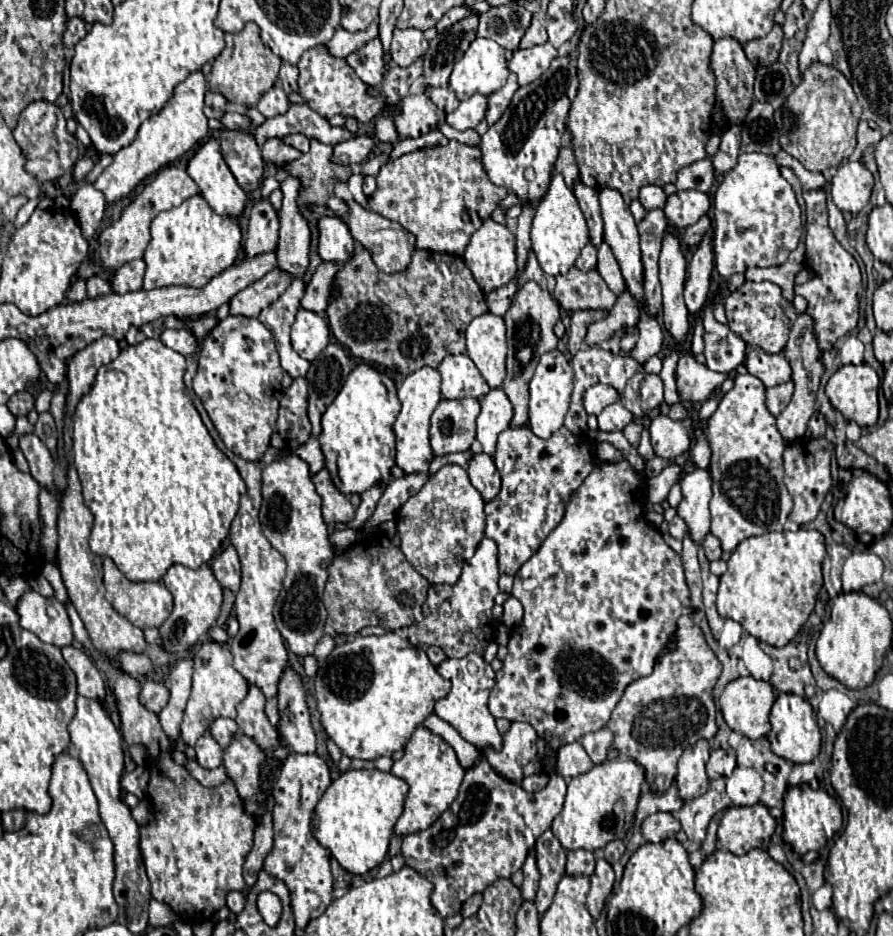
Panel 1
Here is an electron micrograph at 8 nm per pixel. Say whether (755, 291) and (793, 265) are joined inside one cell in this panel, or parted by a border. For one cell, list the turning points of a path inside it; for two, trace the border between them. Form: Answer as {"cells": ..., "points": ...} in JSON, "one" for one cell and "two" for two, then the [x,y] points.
{"cells":"two","points":[[747,279],[749,281],[754,282],[773,282],[774,284],[780,286],[783,295],[789,301],[792,301]]}

